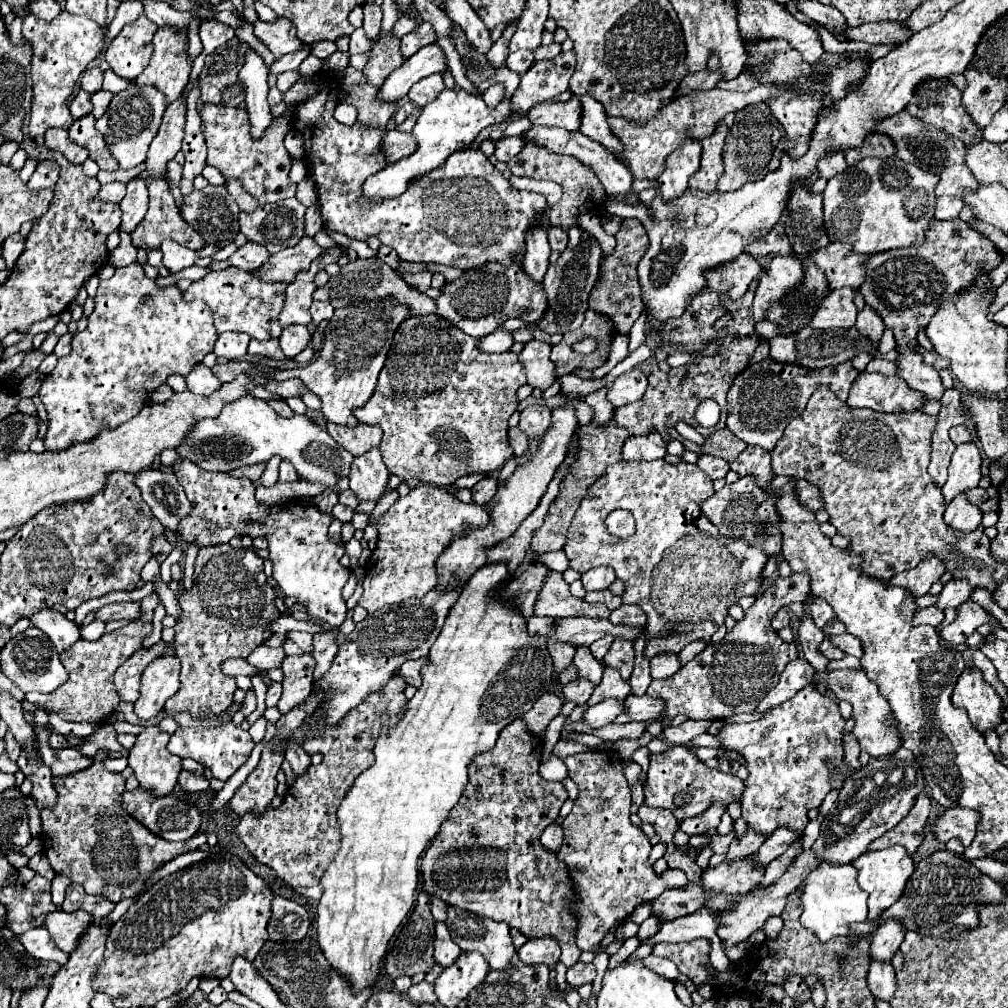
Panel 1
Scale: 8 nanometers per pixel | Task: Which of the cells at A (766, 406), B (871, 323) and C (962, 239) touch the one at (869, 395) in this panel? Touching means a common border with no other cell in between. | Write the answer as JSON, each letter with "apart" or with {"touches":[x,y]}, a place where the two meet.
{"A":{"touches":[851,386]},"B":"apart","C":{"touches":[910,386]}}

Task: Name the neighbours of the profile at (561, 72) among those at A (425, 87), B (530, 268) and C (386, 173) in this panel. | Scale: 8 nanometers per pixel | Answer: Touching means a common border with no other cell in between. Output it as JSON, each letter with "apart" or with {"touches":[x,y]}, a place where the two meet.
{"A":"apart","B":"apart","C":{"touches":[511,107]}}

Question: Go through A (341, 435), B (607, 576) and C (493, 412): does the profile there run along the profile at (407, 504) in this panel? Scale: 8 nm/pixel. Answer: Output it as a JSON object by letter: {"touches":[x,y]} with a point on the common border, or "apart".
{"A":"apart","B":"apart","C":{"touches":[435,485]}}

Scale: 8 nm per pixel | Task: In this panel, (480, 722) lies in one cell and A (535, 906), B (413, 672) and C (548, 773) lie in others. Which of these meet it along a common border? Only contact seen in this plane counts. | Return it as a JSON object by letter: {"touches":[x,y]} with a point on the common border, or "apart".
{"A":{"touches":[461,792]},"B":{"touches":[421,673]},"C":"apart"}

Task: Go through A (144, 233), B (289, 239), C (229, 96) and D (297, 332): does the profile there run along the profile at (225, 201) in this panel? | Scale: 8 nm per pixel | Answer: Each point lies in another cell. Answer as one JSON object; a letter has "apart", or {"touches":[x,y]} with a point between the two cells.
{"A":{"touches":[191,225]},"B":{"touches":[237,221]},"C":"apart","D":"apart"}

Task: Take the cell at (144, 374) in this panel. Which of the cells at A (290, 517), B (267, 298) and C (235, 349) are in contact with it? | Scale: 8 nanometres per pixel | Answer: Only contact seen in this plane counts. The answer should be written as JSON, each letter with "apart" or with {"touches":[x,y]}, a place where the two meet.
{"A":"apart","B":{"touches":[206,306]},"C":{"touches":[215,342]}}

